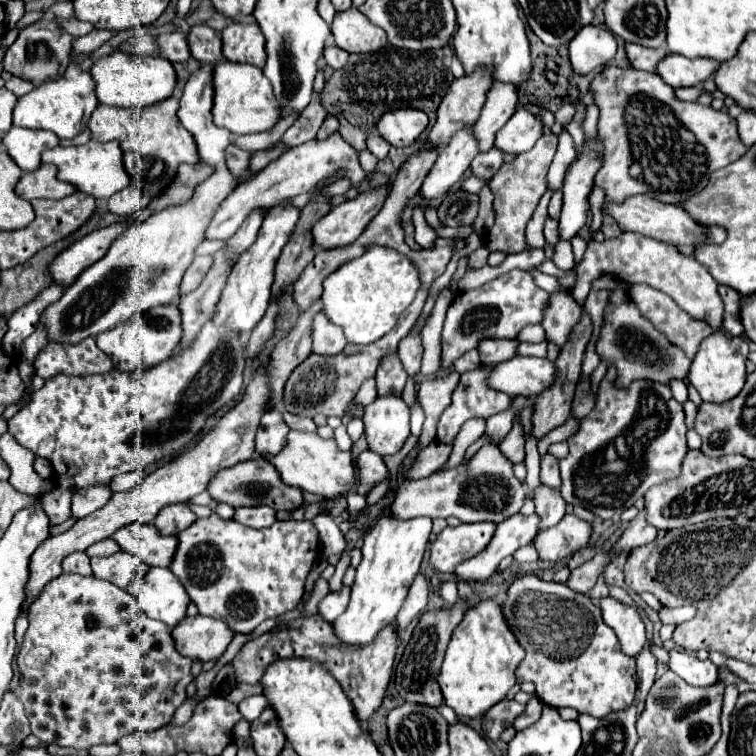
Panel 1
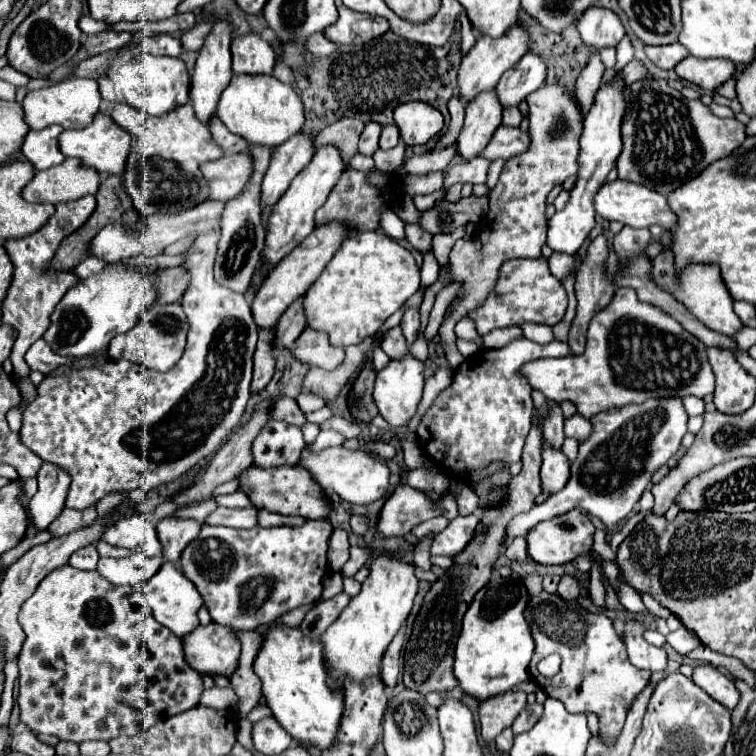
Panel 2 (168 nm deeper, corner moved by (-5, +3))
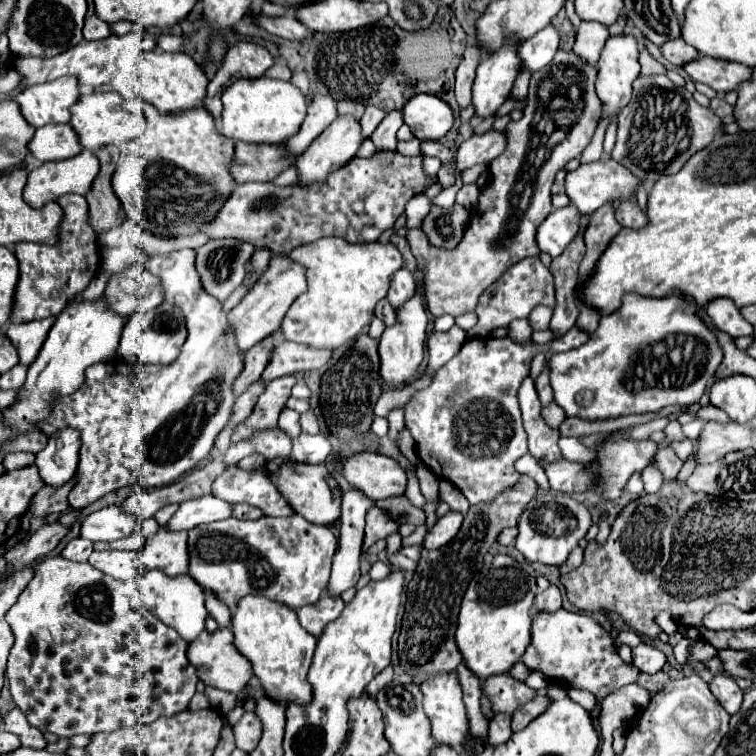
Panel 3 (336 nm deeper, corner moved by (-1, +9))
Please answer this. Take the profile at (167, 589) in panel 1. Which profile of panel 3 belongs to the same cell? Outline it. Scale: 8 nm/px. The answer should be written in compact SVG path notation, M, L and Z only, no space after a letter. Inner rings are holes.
M149 571L139 579L139 593L151 613L155 613L165 625L173 627L187 643L191 643L203 629L207 609L203 603L203 589L193 577L163 577L159 571Z

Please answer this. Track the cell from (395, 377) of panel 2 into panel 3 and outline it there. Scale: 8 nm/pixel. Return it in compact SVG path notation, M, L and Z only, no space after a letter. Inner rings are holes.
M415 269L415 293L397 309L395 325L387 327L379 339L379 355L381 355L381 377L391 383L409 383L415 379L419 365L425 355L425 327L427 327L427 311L425 311L425 289L423 289L423 271Z

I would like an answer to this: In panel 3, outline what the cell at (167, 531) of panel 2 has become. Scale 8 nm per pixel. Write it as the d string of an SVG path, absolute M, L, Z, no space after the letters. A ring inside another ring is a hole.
M161 527L155 537L145 541L139 561L147 571L161 569L167 577L187 575L187 533L167 533L165 527Z

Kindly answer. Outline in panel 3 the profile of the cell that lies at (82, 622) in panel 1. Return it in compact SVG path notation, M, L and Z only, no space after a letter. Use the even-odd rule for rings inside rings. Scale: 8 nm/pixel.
M45 557L35 565L35 575L21 593L19 601L9 609L7 613L7 623L11 625L11 631L15 635L15 643L9 653L9 663L7 663L7 677L11 685L11 695L15 705L25 713L27 721L35 725L39 731L51 731L59 737L73 737L79 733L93 735L93 733L110 732L121 727L133 727L133 725L149 725L159 717L171 717L175 713L181 713L191 697L195 695L195 685L197 685L197 673L195 667L189 663L185 651L187 643L175 633L175 629L163 625L159 619L151 617L141 617L141 615L129 615L129 599L125 597L123 583L101 573L99 569L93 569L89 563L75 563L67 561L63 557ZM63 643L71 643L71 655L63 655Z

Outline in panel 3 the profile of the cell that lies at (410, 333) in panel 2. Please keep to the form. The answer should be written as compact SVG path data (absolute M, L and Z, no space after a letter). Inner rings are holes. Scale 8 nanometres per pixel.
M403 267L397 273L393 273L387 299L397 309L403 301L407 301L407 297L411 297L411 293L413 293L413 273Z

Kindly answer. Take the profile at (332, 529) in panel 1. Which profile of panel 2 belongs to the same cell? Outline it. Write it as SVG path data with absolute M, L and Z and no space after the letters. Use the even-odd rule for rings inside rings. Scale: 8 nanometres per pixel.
M351 546L350 558L343 566L341 574L344 577L353 577L361 567L367 564L370 555L371 551L368 548Z

